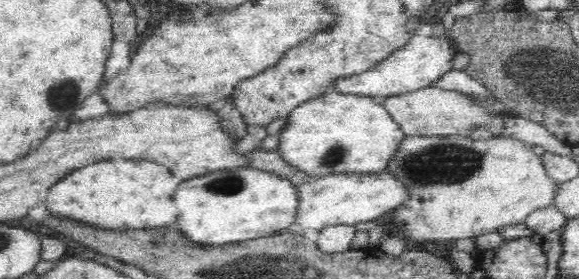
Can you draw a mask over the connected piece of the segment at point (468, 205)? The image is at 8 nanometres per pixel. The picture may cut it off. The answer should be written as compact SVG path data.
M408 136L399 149L398 157L387 168L394 171L411 190L410 201L391 214L395 217L395 223L409 238L418 242L434 241L440 246L454 240L462 242L471 234L490 233L505 225L523 223L535 211L549 209L563 187L563 182L549 174L546 161L537 156L532 147L504 137L475 141L462 137L437 139Z

